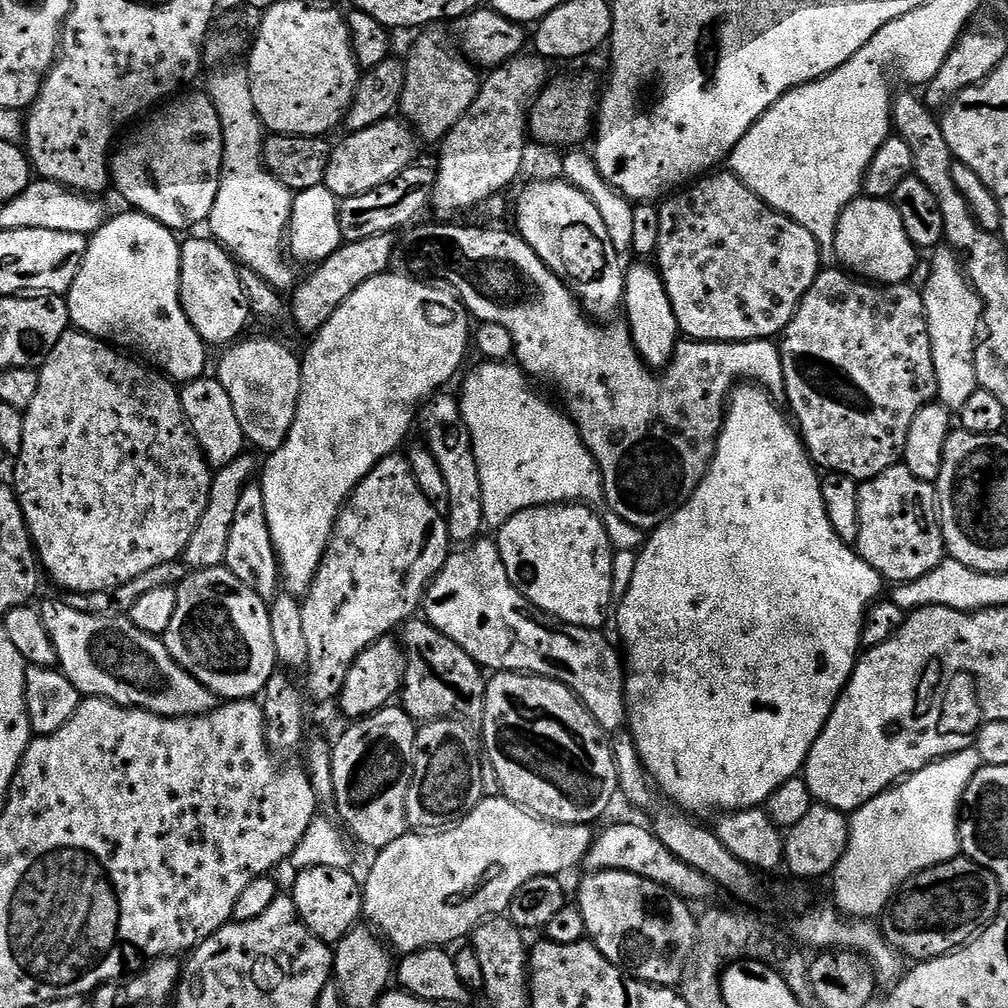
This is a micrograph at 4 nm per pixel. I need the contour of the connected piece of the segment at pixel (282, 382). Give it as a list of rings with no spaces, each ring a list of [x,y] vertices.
[[[248,339],[233,343],[225,351],[229,352],[220,360],[218,378],[222,386],[226,386],[230,402],[234,402],[234,414],[238,414],[245,441],[251,447],[253,444],[254,447],[261,448],[264,454],[271,454],[278,450],[278,446],[282,446],[294,422],[302,386],[302,360],[276,340]]]

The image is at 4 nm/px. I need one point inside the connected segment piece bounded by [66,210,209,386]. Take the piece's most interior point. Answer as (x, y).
(127, 292)

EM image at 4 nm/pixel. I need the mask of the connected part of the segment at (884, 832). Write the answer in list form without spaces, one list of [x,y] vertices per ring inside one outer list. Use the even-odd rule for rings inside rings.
[[[975,747],[950,754],[939,762],[926,766],[923,772],[915,773],[914,778],[905,779],[899,786],[889,788],[883,796],[876,797],[873,803],[862,805],[859,812],[851,813],[850,842],[846,846],[843,860],[836,863],[834,873],[834,904],[837,909],[842,910],[845,917],[879,917],[901,884],[905,884],[909,878],[917,872],[923,872],[925,868],[945,864],[947,860],[955,860],[961,855],[960,801],[964,798],[966,786],[970,786],[970,778],[974,778],[980,767],[982,761]]]

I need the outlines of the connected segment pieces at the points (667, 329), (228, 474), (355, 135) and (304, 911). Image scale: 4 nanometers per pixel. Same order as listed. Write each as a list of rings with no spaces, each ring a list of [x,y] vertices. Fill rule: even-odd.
[[[636,263],[640,264],[629,267],[624,273],[622,312],[628,315],[626,323],[638,354],[649,368],[658,370],[667,367],[672,360],[682,333],[678,326],[678,318],[674,318],[674,306],[670,306],[670,294],[666,294],[666,286],[659,271],[651,263]]]
[[[245,454],[213,475],[208,505],[200,516],[194,534],[190,534],[190,542],[182,557],[183,563],[187,564],[189,569],[219,568],[223,565],[226,558],[226,546],[230,542],[230,526],[234,526],[234,513],[238,511],[238,498],[242,498],[242,490],[246,490],[246,486],[253,483],[257,472],[258,460],[256,464],[251,454]]]
[[[389,118],[374,126],[366,126],[366,130],[348,132],[345,137],[340,145],[337,143],[332,149],[330,166],[323,182],[324,187],[340,200],[373,192],[378,186],[402,174],[402,170],[413,167],[417,137],[403,119]]]
[[[314,866],[295,873],[290,895],[294,906],[310,931],[325,944],[335,945],[347,932],[361,923],[364,911],[364,889],[361,881],[351,876],[348,868]]]

